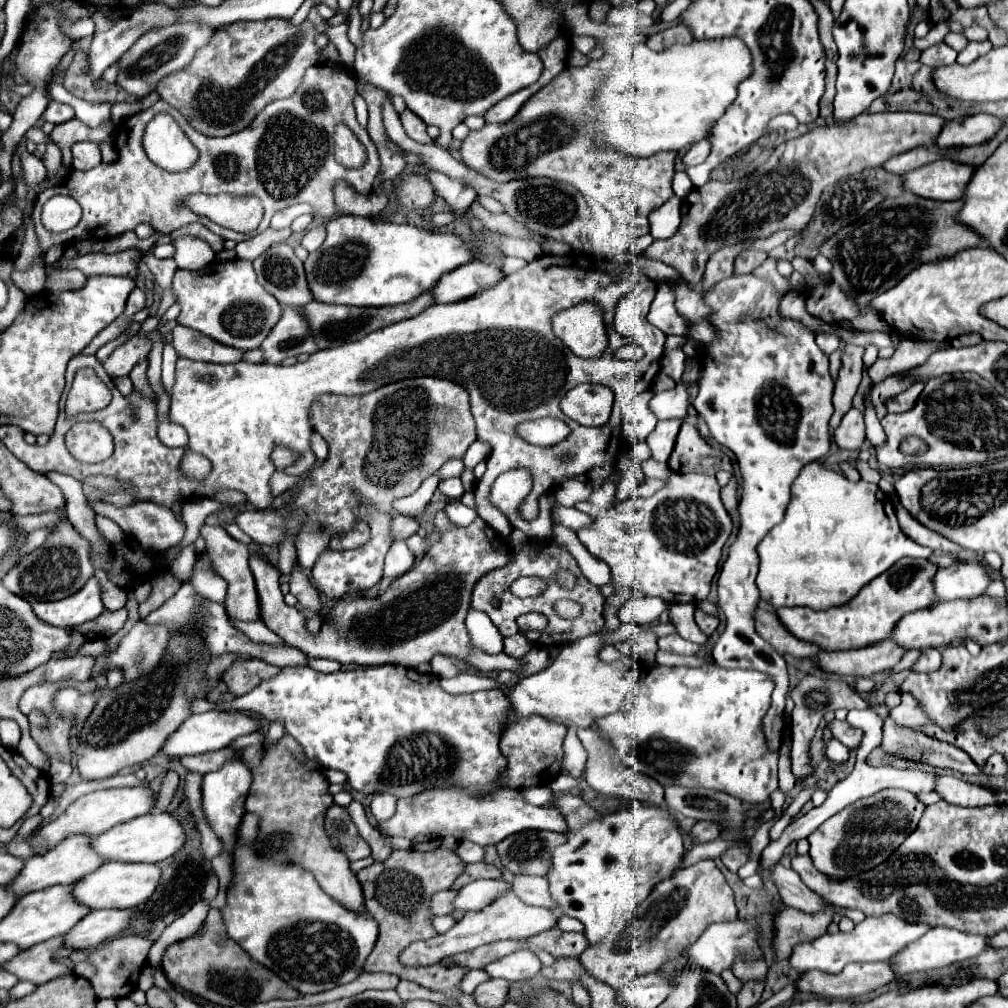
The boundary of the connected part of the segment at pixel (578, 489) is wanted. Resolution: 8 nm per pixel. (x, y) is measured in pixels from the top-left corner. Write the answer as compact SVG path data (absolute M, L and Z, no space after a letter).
M566 480L564 484L558 486L558 490L554 492L556 502L560 502L562 506L574 506L580 500L588 500L588 496L592 494L593 487L586 482L578 482L578 480Z

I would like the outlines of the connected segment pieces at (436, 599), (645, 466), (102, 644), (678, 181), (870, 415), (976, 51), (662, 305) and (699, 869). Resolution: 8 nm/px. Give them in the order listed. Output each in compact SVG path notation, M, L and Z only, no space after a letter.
M438 512L434 524L442 532L442 538L430 546L430 550L412 566L412 570L396 578L378 598L340 598L334 608L328 610L328 618L316 634L308 632L304 612L284 604L278 582L282 574L278 566L270 564L262 554L250 552L250 570L256 580L260 620L286 644L300 648L310 658L328 658L340 664L358 666L396 664L416 668L420 664L428 664L436 654L446 654L468 662L480 672L514 672L520 666L516 658L504 652L496 656L484 654L472 644L464 626L472 588L478 578L508 562L508 552L502 538L492 528L488 536L488 524L482 518L476 518L466 528L458 528L446 520L444 512Z
M644 460L644 462L640 462L640 466L642 466L644 476L648 476L648 478L666 478L670 474L670 468L666 464L660 464L654 460Z
M98 638L98 640L92 640L92 642L84 642L84 644L82 644L74 654L70 654L70 656L80 656L80 654L98 656L98 654L102 654L102 652L106 652L106 640Z
M676 172L676 176L674 176L674 194L678 198L684 198L692 188L694 186L692 186L692 180L688 178L688 174L686 172Z
M866 394L866 414L864 414L864 420L866 420L866 438L870 440L870 444L874 448L882 446L884 444L884 430L880 426L880 420L876 418L874 408L868 404L868 394Z
M984 40L984 42L970 42L960 54L958 54L958 64L970 64L970 62L974 62L978 56L982 56L982 54L986 54L988 50L992 50L994 46L992 46L992 42L990 40Z
M668 284L657 286L656 300L646 318L664 334L688 334L688 328L692 326L692 322L676 310L674 292Z
M698 862L690 868L678 870L672 878L658 882L652 888L652 894L634 910L634 918L622 930L622 934L614 938L604 938L600 946L590 946L582 952L580 962L584 968L600 982L620 990L632 978L654 972L660 964L676 952L688 948L708 924L714 922L734 922L738 918L732 888L726 884L722 872L712 862Z

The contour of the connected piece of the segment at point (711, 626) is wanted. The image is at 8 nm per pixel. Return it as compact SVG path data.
M696 608L694 613L694 619L696 624L710 636L716 628L718 628L718 624L720 624L720 620L718 620L718 616L710 616L710 614L706 614L706 612L702 612L700 608Z

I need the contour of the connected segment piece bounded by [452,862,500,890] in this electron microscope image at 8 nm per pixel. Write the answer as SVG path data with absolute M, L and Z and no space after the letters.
M476 862L476 864L468 864L464 870L462 870L462 876L456 878L456 882L452 884L452 890L460 890L462 886L474 882L474 880L480 880L480 878L500 878L500 870L492 864L486 864L486 862Z

